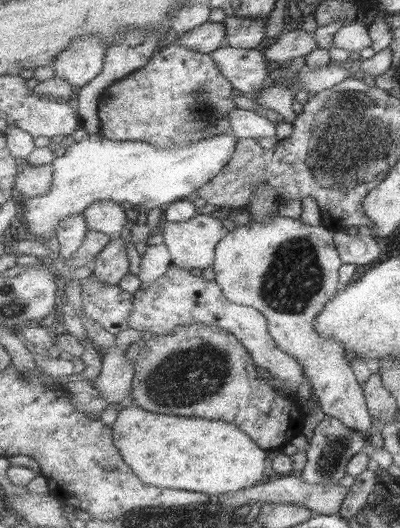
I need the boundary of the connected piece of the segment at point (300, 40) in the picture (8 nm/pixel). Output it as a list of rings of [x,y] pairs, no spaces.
[[[299,27],[288,31],[265,50],[267,60],[276,66],[285,66],[294,58],[306,58],[310,52],[318,49],[314,40],[314,32],[308,33]]]

